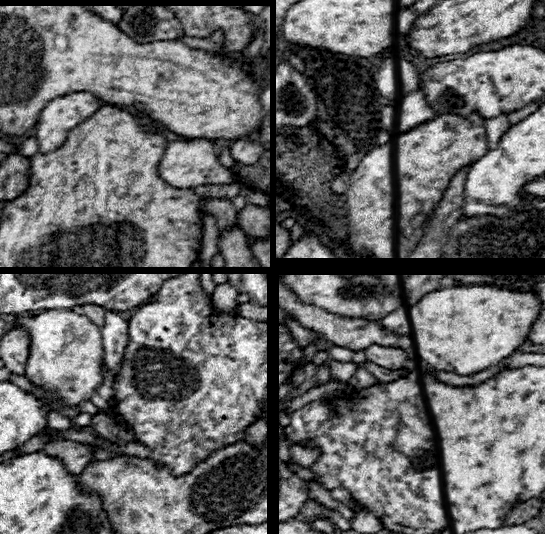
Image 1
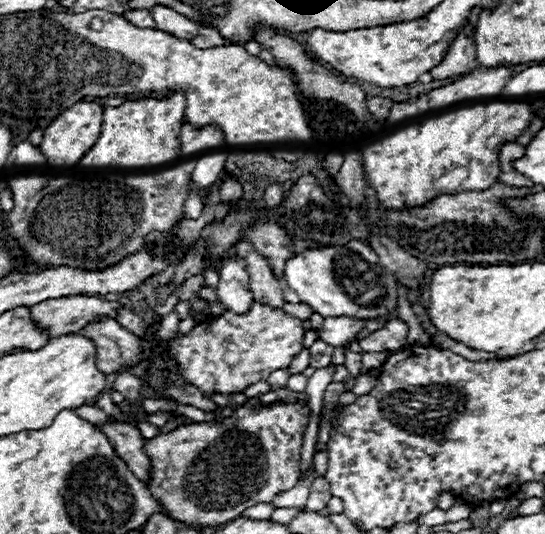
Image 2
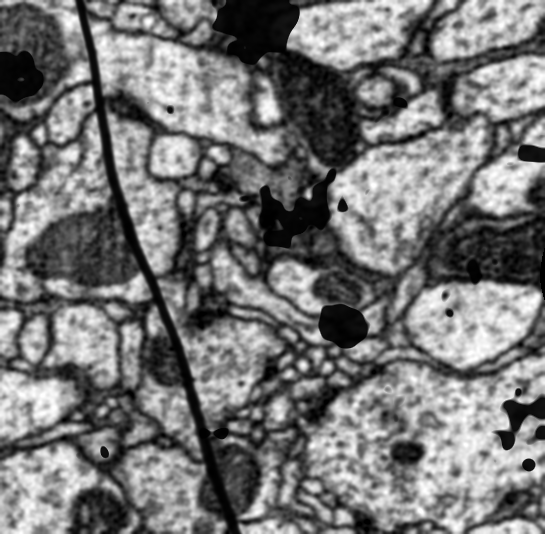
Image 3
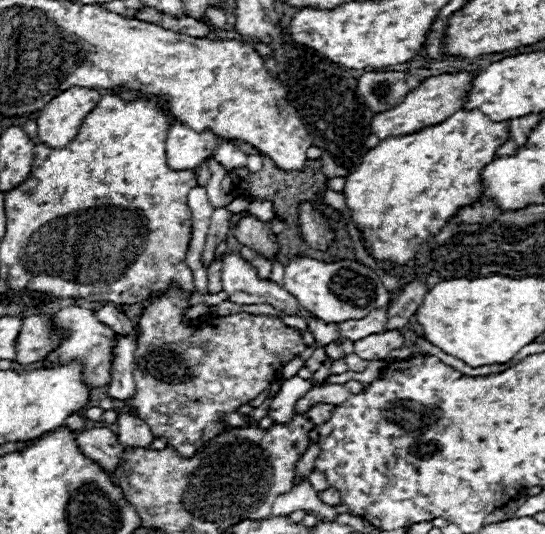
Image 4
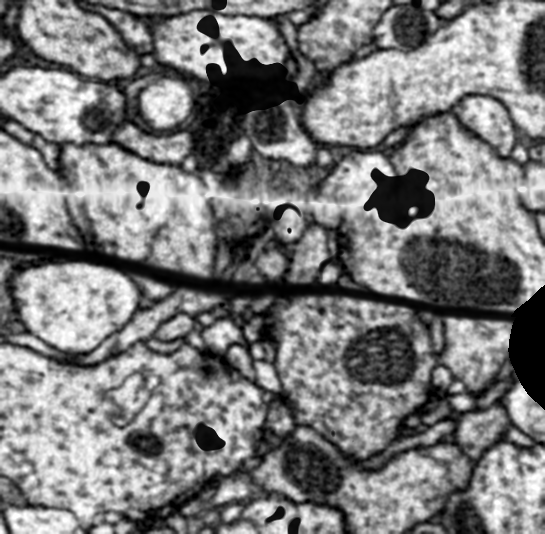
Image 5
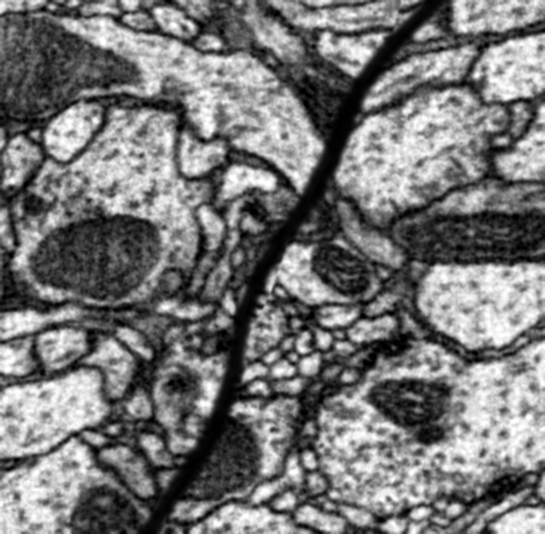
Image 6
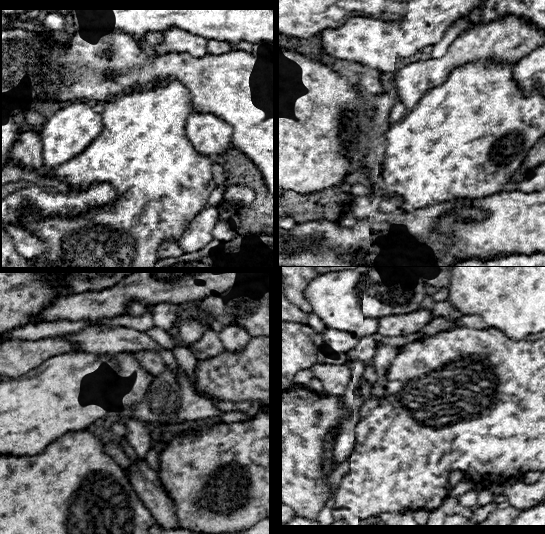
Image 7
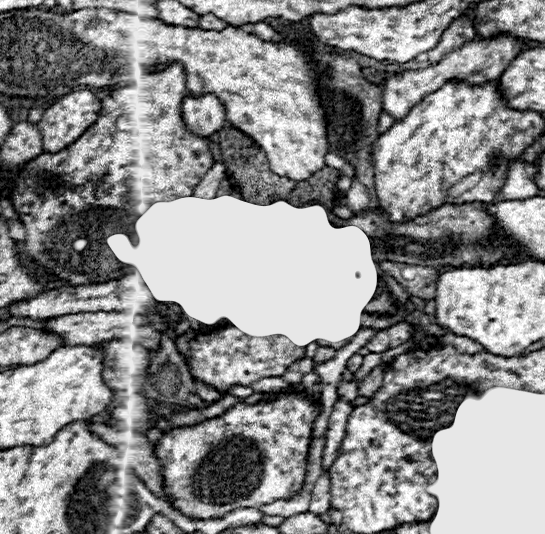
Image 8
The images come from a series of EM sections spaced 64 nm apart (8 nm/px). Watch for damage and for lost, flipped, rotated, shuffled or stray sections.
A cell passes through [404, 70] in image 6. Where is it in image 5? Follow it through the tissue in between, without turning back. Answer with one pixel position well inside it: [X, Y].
[173, 150]

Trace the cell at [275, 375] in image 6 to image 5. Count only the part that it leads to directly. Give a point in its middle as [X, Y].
[38, 421]

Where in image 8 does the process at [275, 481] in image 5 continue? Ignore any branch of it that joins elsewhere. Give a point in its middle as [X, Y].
[254, 454]

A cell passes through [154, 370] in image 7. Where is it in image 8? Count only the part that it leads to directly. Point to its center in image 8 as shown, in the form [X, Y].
[144, 335]

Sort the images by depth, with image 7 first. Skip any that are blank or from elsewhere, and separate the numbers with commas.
7, 8, 2, 6, 4, 3, 1, 5

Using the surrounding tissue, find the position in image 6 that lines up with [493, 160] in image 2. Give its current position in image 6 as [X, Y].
[486, 158]

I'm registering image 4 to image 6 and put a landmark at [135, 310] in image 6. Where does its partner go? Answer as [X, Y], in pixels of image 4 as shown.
[124, 294]

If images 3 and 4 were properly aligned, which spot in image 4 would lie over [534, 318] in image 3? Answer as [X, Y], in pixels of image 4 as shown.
[541, 316]

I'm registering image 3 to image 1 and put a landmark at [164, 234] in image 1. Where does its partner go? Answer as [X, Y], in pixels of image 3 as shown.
[147, 232]

